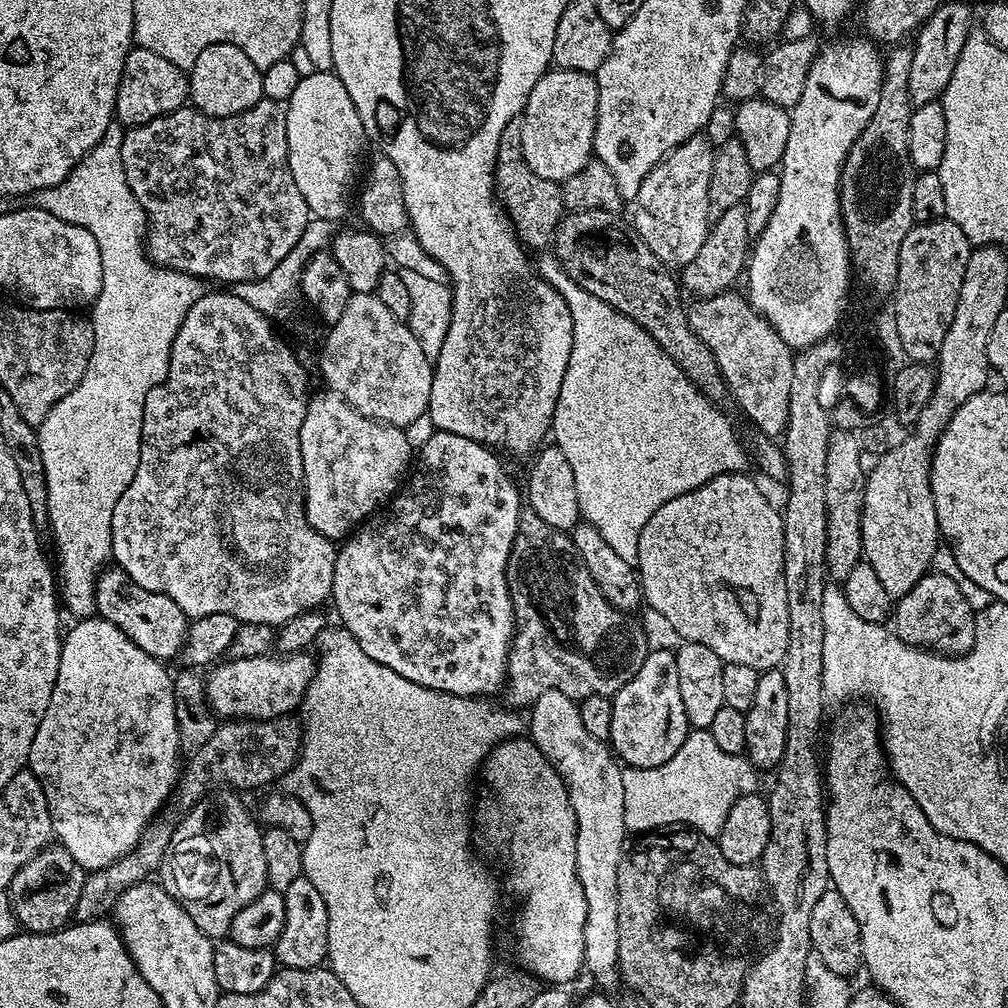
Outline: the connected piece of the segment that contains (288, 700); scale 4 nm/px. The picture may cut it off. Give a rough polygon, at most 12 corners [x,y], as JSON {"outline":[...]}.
{"outline":[[307,651],[225,659],[206,676],[225,721],[295,713],[312,680]]}

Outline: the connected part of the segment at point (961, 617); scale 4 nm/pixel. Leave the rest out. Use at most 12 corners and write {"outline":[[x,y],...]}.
{"outline":[[929,571],[895,601],[894,631],[941,654],[974,646],[976,612]]}

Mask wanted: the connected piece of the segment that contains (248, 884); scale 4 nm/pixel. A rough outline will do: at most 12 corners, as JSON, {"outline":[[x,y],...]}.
{"outline":[[232,790],[172,829],[159,883],[209,938],[268,888]]}

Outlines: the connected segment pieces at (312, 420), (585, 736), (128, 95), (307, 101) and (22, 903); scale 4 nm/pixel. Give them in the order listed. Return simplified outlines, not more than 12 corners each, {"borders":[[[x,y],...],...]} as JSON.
{"borders":[[[337,392],[311,393],[300,427],[304,513],[347,537],[396,495],[405,429]],[[546,690],[530,739],[576,819],[586,894],[584,968],[618,980],[622,764]],[[129,50],[115,119],[136,128],[188,103],[185,69]],[[335,72],[286,103],[290,174],[309,213],[353,207],[366,137]],[[61,846],[30,858],[6,889],[25,932],[75,915],[84,868]]]}

